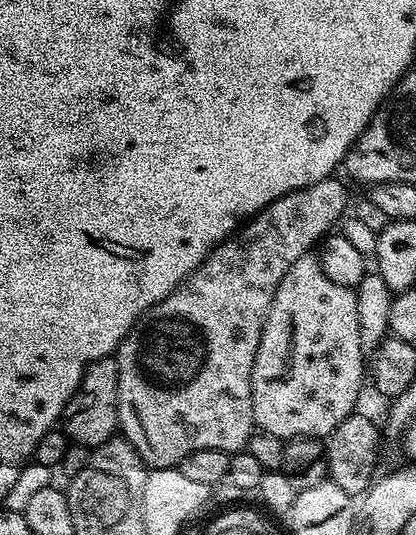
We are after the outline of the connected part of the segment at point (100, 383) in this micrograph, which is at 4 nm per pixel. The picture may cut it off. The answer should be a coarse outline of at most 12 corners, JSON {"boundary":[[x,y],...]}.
{"boundary":[[281,195],[87,366],[77,445],[151,469],[246,450],[289,267],[344,220]]}

